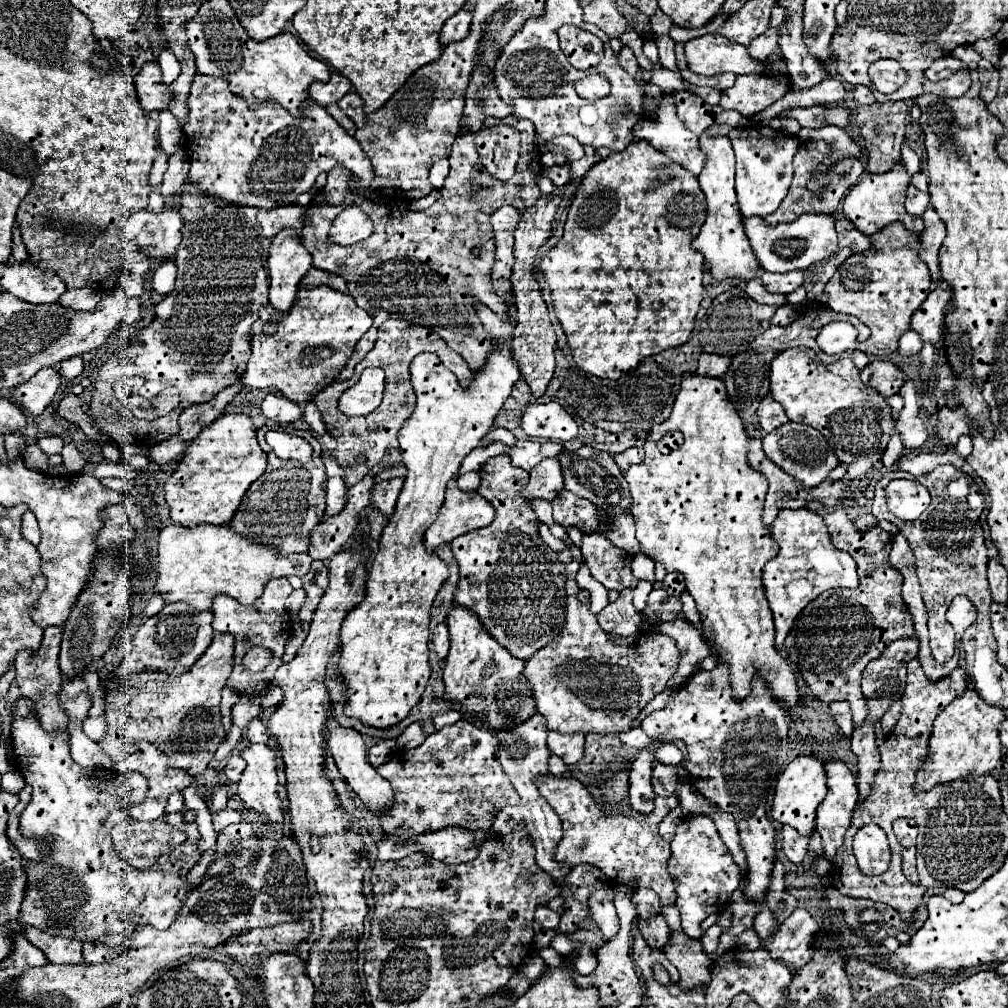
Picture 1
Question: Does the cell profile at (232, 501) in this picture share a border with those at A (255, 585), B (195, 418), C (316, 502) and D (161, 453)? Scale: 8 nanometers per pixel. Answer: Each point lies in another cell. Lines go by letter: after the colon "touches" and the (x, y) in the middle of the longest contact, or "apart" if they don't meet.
A: touches (198, 525)
B: touches (205, 426)
C: touches (250, 485)
D: touches (183, 454)

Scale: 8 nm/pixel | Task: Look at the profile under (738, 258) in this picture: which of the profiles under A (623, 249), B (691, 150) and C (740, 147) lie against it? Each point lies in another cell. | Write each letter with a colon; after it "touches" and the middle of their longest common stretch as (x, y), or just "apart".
A: touches (702, 225)
B: touches (702, 152)
C: touches (734, 176)

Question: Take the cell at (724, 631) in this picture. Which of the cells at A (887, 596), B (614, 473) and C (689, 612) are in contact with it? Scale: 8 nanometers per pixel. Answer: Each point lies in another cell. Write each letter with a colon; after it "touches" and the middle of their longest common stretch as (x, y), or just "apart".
A: touches (785, 656)
B: touches (629, 492)
C: touches (695, 605)

